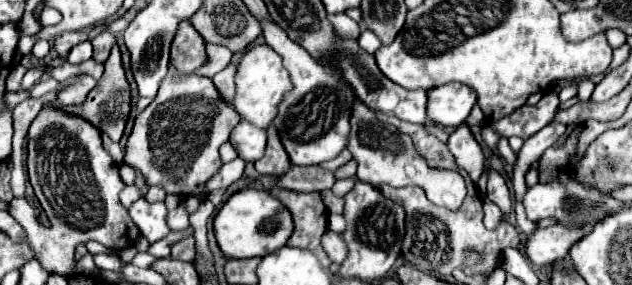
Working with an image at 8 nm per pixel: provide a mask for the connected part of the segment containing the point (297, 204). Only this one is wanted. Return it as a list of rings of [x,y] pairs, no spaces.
[[[273,188],[271,194],[291,212],[293,234],[287,240],[287,246],[309,248],[321,262],[323,268],[331,264],[327,254],[321,248],[321,236],[327,232],[327,208],[321,200],[321,194],[301,194],[289,192],[285,188]]]

